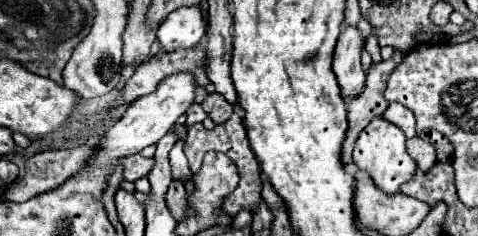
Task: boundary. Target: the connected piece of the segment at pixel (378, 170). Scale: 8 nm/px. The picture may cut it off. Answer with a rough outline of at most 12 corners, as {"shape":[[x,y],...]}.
{"shape":[[374,118],[358,136],[354,164],[386,194],[412,180],[404,132]]}

